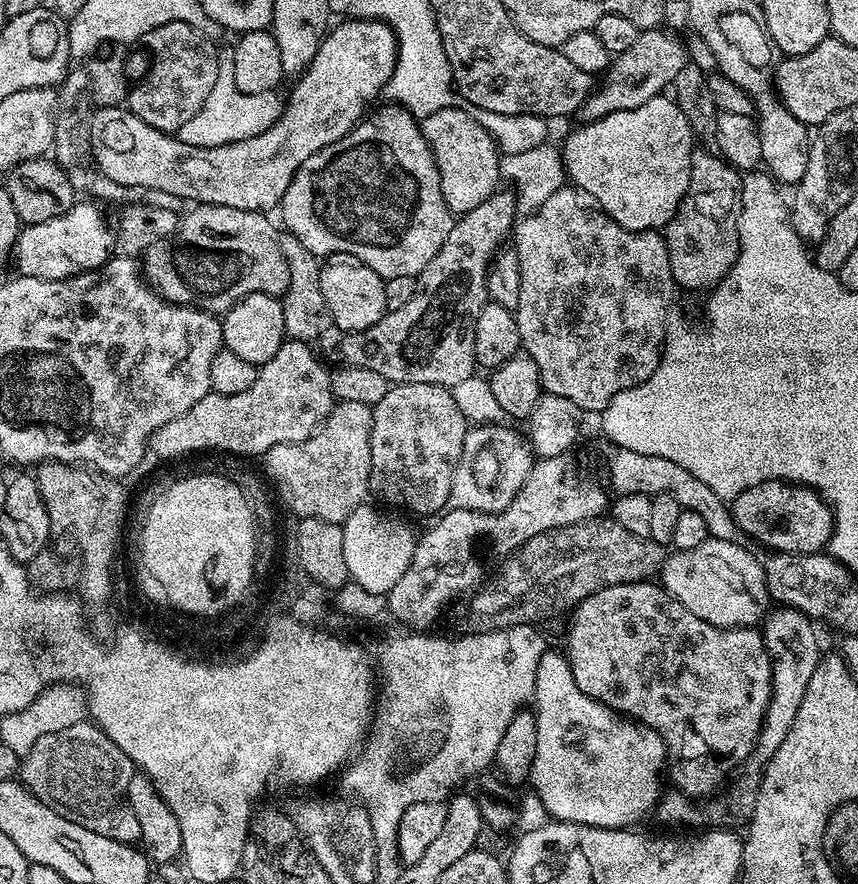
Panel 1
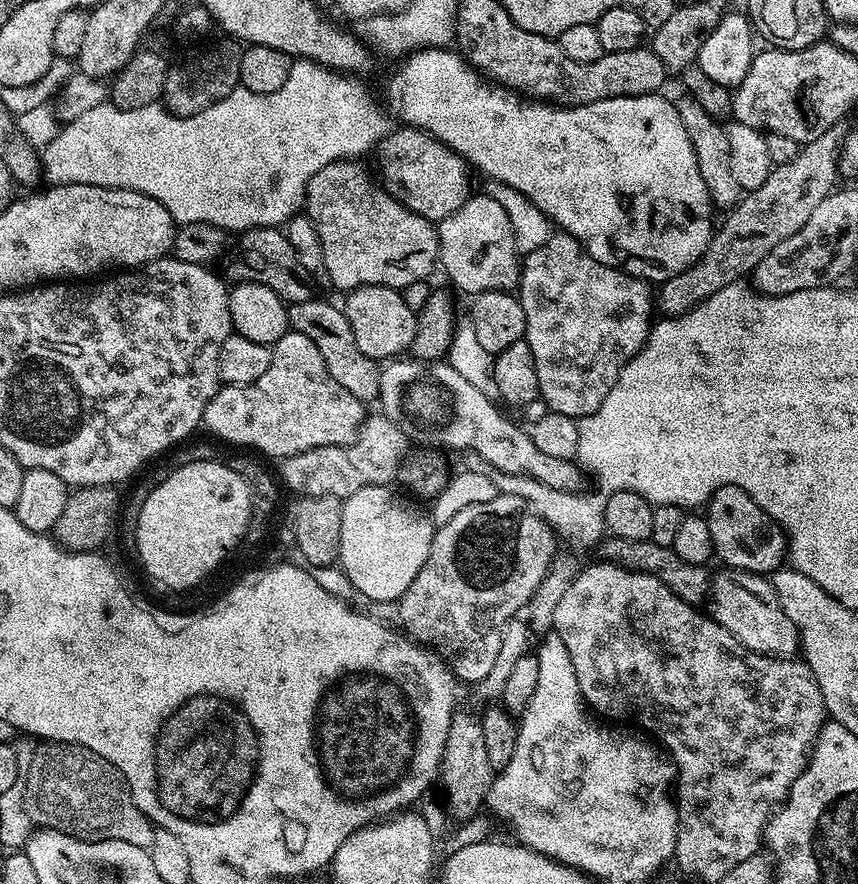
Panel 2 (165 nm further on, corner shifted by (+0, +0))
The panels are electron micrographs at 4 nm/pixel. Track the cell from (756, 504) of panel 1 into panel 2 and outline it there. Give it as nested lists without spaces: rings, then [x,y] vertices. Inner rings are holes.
[[[721,484],[711,489],[706,519],[715,559],[729,568],[771,574],[785,563],[788,542],[781,526],[767,516],[737,484]]]

